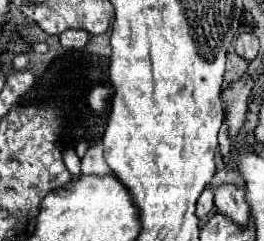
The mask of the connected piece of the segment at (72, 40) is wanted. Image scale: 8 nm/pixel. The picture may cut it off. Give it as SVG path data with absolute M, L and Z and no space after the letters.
M66 30L60 34L60 44L64 48L84 48L90 40L90 34L84 30Z

